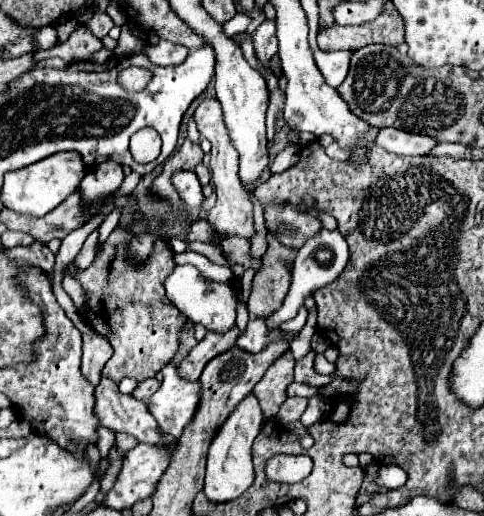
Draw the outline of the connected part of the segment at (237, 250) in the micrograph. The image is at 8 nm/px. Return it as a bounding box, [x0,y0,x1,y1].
[224,239,260,269]

